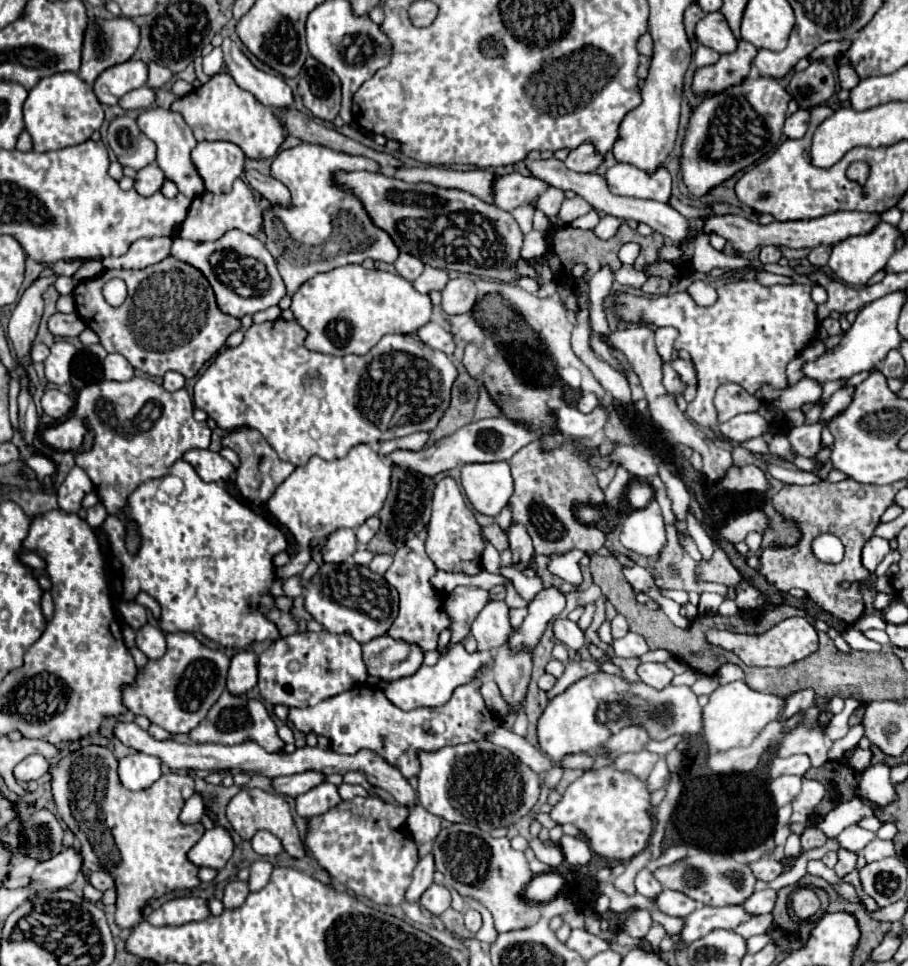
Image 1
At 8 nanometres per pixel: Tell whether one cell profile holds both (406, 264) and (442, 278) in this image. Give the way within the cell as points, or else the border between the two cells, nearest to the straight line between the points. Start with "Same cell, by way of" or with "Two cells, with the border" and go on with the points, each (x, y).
Two cells, with the border (413, 283), (415, 280), (417, 280), (417, 278), (419, 278), (419, 276), (421, 276), (426, 265)

